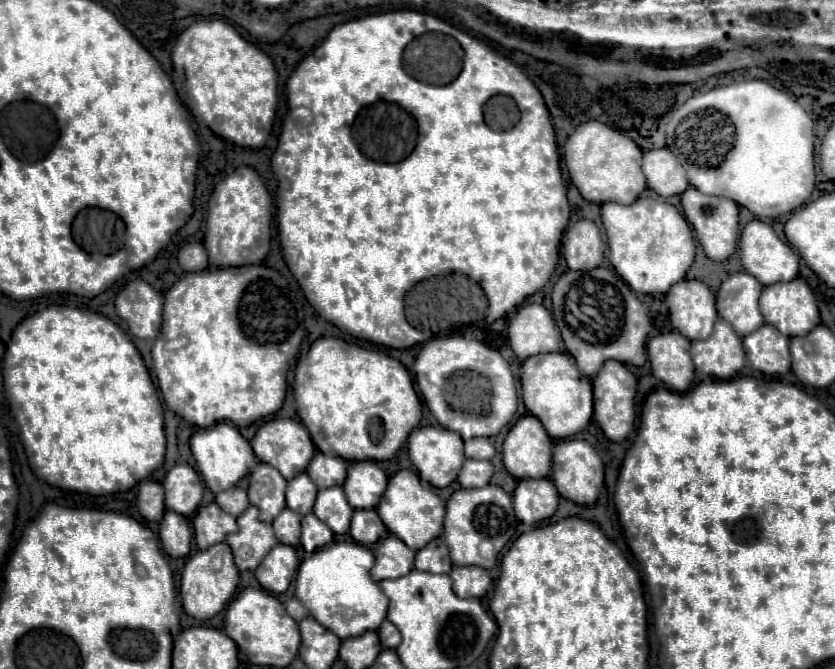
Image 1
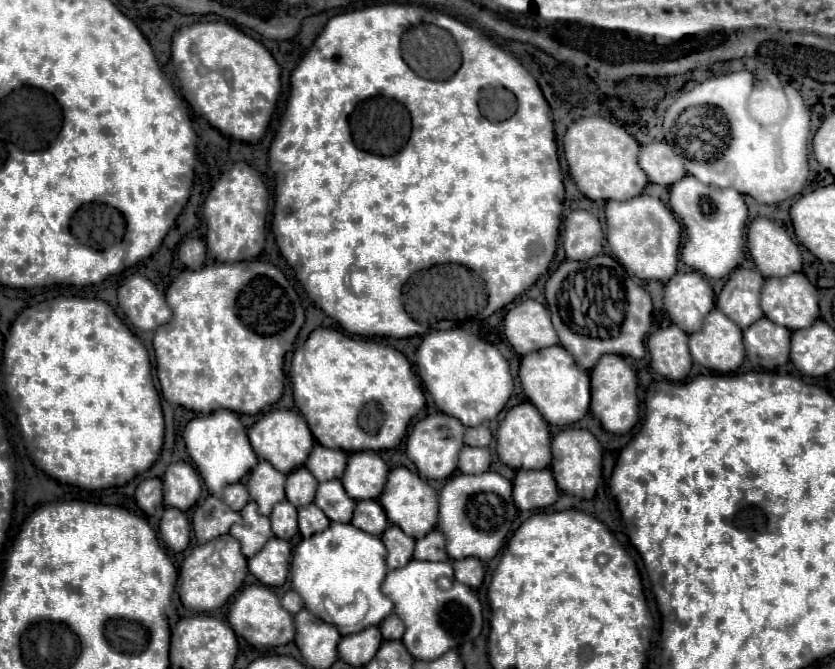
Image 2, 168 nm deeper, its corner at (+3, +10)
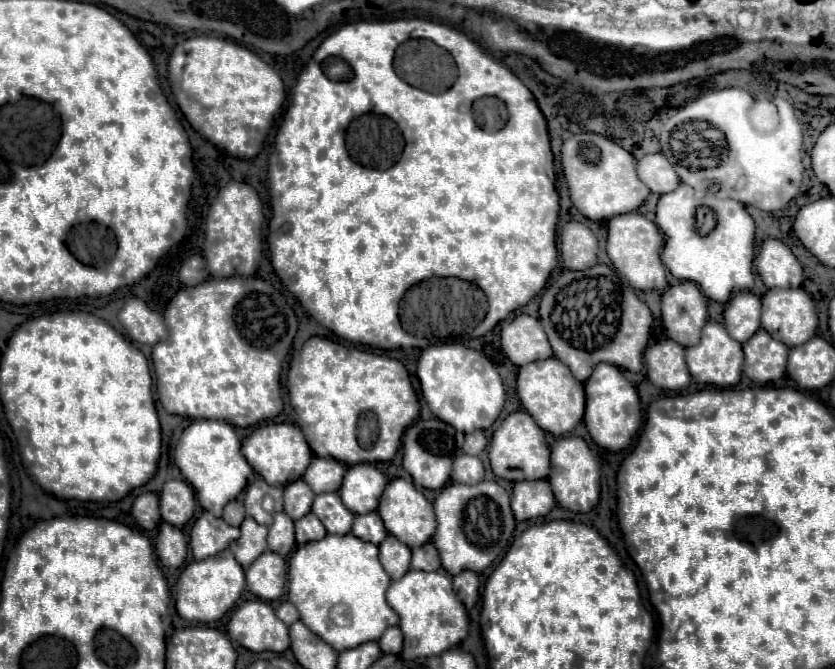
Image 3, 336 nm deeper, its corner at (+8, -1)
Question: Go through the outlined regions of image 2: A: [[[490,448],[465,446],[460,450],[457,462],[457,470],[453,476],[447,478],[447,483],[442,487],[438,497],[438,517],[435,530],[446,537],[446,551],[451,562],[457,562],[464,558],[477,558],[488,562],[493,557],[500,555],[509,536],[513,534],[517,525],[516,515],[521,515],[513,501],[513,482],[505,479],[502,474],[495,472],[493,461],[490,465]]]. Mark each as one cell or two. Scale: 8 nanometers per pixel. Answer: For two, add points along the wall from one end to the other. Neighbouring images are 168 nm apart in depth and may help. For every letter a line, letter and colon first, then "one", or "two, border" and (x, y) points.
A: two, border (492, 468), (475, 474), (456, 473)

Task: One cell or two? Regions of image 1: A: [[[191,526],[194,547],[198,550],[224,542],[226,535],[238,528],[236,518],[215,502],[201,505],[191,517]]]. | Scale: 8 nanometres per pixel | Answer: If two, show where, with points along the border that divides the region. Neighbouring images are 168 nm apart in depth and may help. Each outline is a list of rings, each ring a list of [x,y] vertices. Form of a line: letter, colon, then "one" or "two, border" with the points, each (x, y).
A: one

